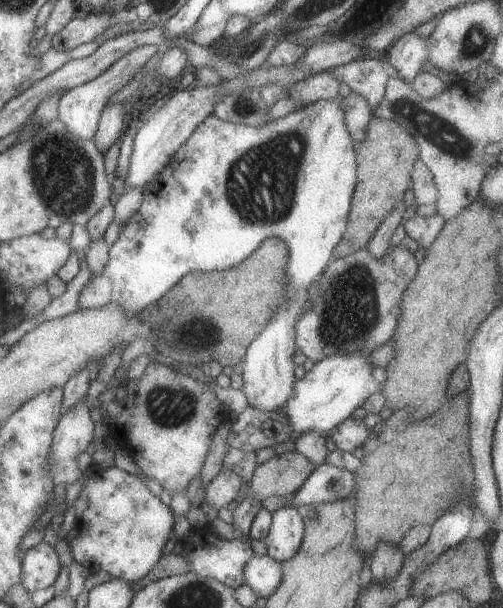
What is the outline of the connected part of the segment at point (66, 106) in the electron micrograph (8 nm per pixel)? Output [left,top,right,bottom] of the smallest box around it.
[59,44,162,139]

